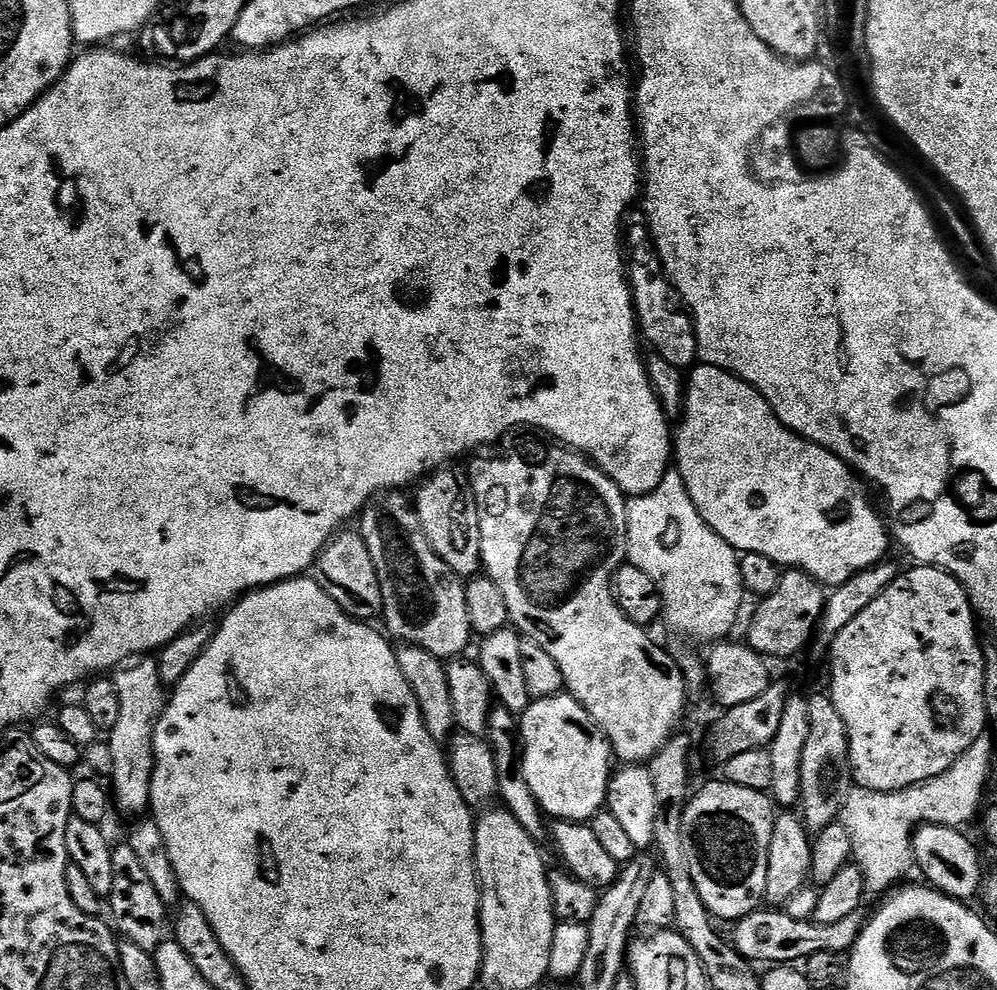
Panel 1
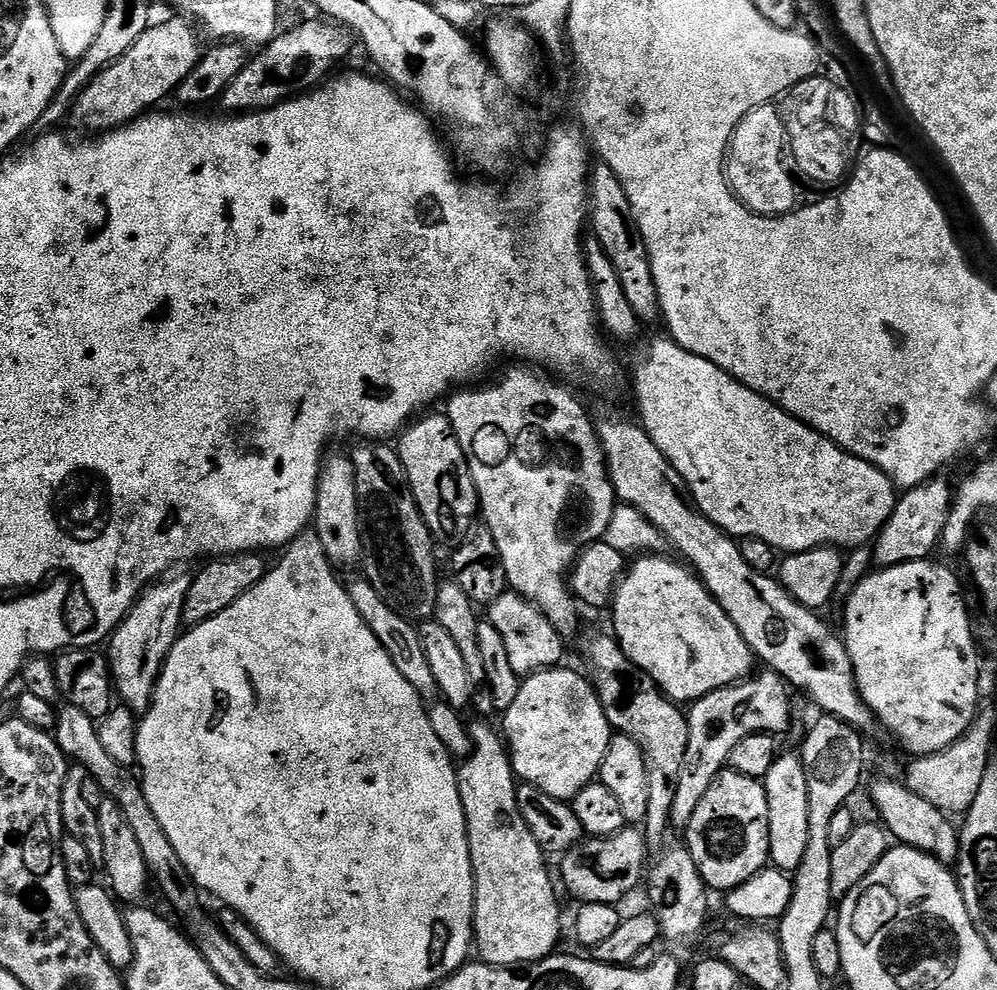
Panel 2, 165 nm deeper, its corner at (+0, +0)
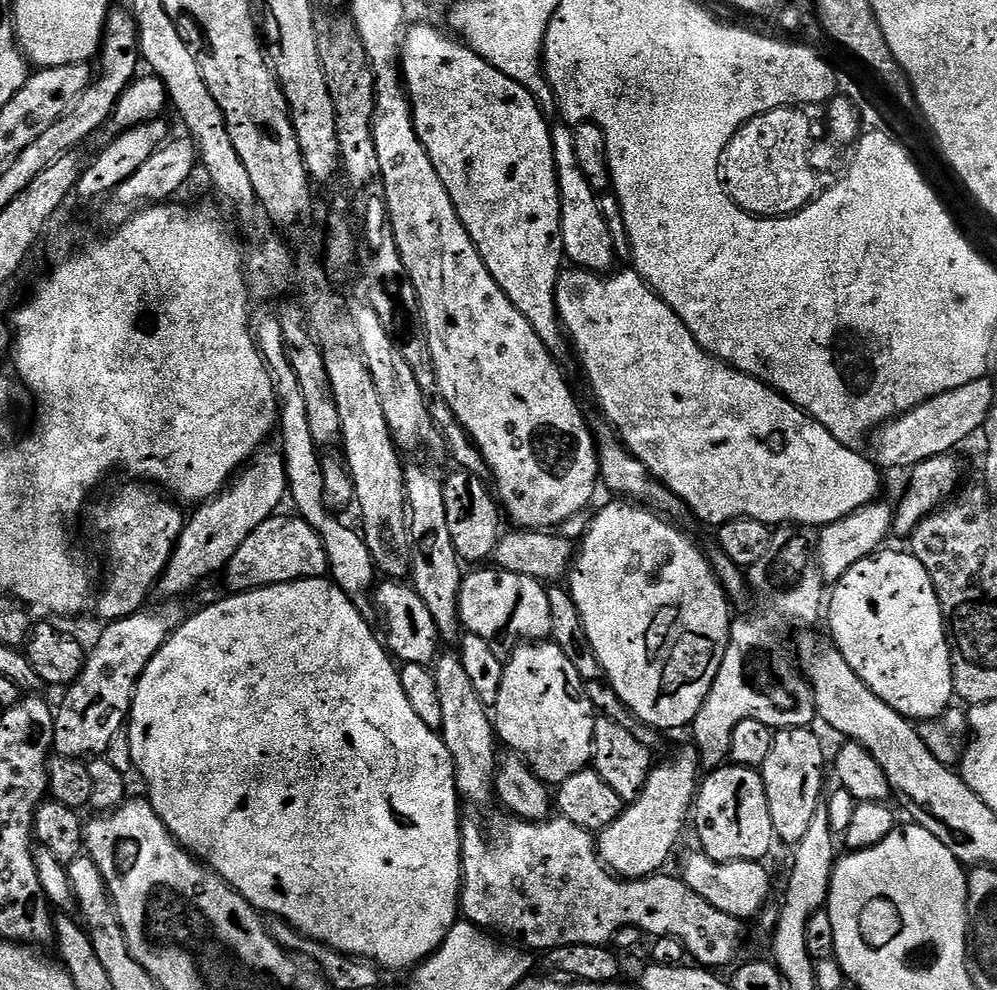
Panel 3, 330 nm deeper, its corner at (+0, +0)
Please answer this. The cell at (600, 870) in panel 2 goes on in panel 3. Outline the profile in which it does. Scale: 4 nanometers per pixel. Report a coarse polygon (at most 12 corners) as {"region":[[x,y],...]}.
{"region":[[695,747],[657,763],[599,833],[617,876],[665,871],[702,776]]}

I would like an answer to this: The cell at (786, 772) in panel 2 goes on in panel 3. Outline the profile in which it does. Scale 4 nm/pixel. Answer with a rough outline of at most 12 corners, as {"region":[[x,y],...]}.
{"region":[[779,729],[762,765],[776,840],[795,846],[826,792],[824,744]]}

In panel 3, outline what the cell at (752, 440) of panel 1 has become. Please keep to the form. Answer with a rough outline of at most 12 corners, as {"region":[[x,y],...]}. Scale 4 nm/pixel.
{"region":[[639,272],[556,305],[624,447],[719,526],[833,524],[881,469]]}

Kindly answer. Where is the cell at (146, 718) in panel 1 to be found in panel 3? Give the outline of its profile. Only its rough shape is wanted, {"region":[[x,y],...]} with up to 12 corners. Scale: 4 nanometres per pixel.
{"region":[[279,451],[257,455],[187,517],[160,575],[183,597],[223,573],[288,496]]}

